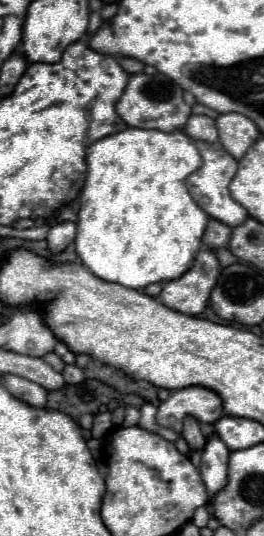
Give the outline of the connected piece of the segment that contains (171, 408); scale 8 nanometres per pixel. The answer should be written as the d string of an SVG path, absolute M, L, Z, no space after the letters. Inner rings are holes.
M188 386L182 390L174 390L160 406L156 414L156 422L160 426L172 428L174 432L182 432L182 418L194 416L200 422L214 424L222 418L222 400L216 392L204 386Z

